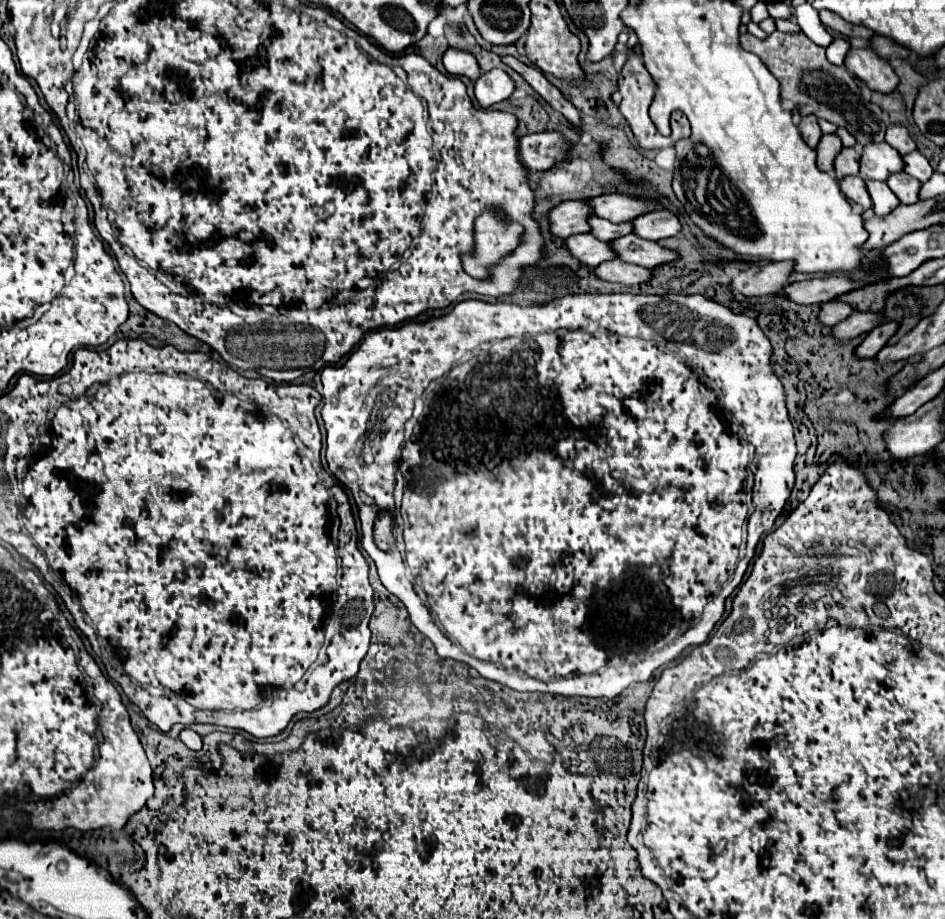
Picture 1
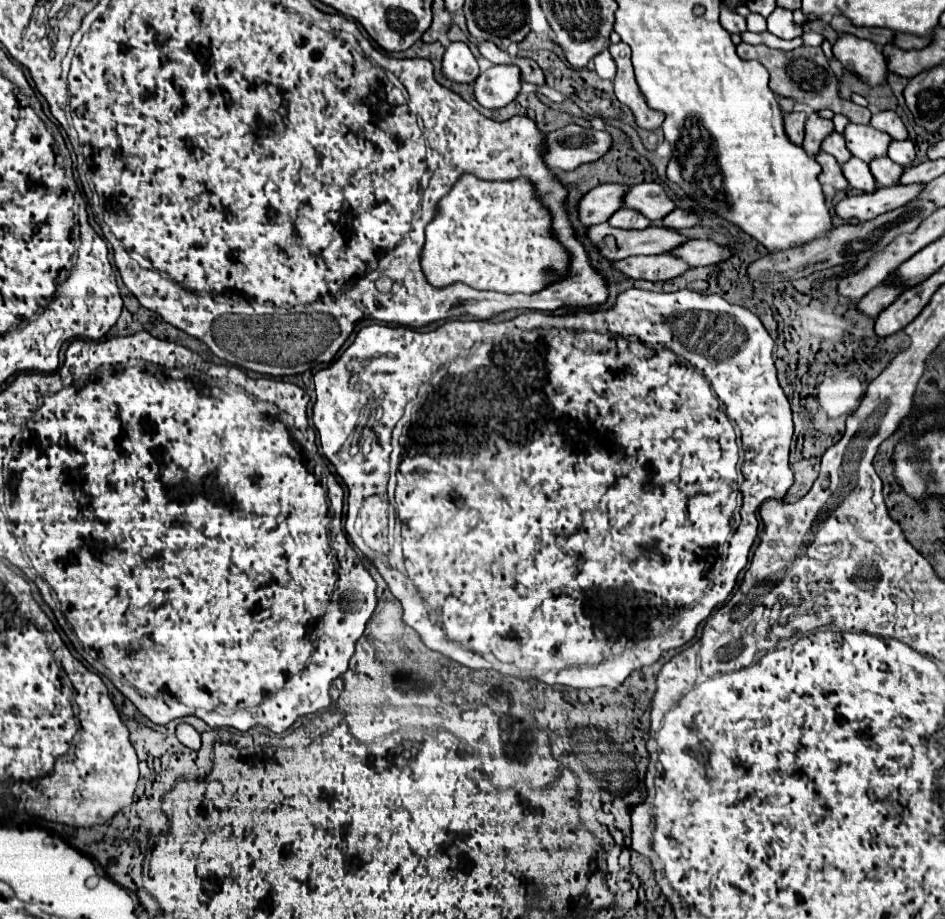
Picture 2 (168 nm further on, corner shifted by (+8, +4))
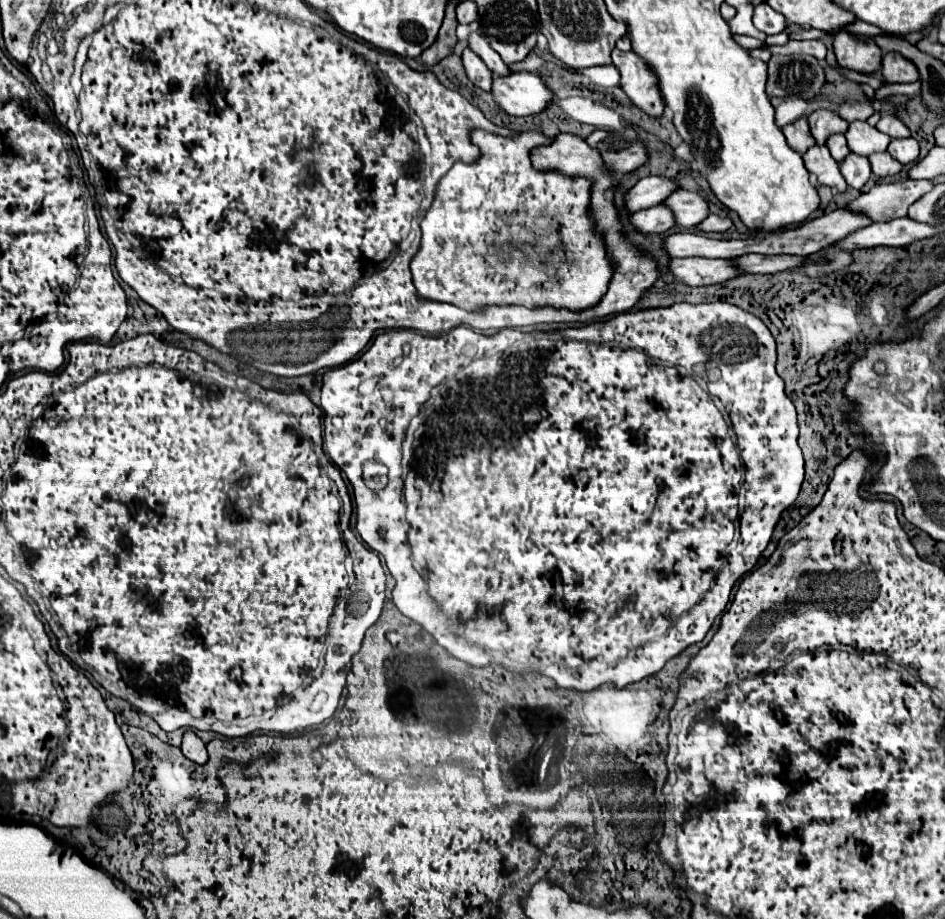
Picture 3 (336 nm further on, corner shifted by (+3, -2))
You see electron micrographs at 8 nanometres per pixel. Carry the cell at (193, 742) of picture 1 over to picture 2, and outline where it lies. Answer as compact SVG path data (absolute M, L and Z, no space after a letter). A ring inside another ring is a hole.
M179 724L177 726L177 738L179 738L179 742L183 746L187 746L191 750L199 750L201 748L201 736L199 736L199 732L193 726L189 726L189 724Z

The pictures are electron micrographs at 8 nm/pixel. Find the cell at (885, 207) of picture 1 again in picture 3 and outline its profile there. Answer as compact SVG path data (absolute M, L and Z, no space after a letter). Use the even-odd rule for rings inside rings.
M848 154L848 158L844 158L840 162L840 172L844 176L844 180L848 182L848 186L860 190L864 188L864 184L868 182L868 178L872 176L870 170L870 162L864 156L856 156L856 154Z

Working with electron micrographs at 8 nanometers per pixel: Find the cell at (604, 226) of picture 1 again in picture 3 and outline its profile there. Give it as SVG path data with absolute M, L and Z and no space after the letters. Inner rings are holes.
M652 206L640 212L630 214L630 224L640 232L640 234L664 234L674 226L674 216L666 206Z

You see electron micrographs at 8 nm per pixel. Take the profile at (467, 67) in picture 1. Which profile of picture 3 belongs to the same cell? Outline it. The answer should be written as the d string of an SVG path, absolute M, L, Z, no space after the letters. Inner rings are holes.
M466 48L462 52L462 62L464 62L464 70L466 70L466 76L470 78L470 82L482 90L490 90L492 72L470 48Z

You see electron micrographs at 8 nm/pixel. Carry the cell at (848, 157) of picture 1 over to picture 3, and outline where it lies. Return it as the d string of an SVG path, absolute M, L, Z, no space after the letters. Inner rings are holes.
M836 134L836 136L830 136L828 138L828 142L826 142L826 146L830 148L830 154L832 154L832 158L836 160L836 162L842 162L848 154L850 154L850 150L848 150L848 144L846 144L846 138L844 138L844 134Z

